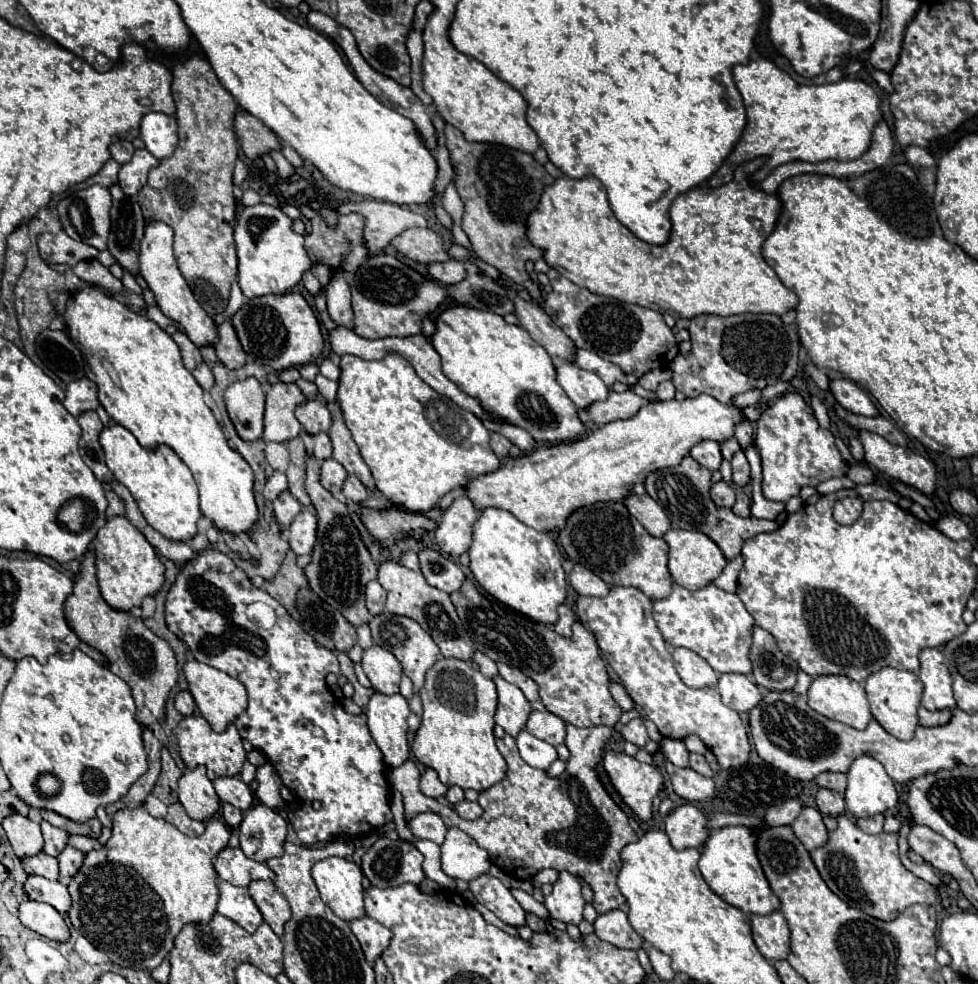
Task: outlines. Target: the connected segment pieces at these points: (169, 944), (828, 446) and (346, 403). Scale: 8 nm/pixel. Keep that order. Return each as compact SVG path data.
M143 806L125 808L113 814L113 834L109 842L85 854L85 862L69 882L69 894L73 906L67 912L71 924L99 950L103 950L111 962L119 966L157 968L173 948L173 940L185 924L209 922L217 912L219 890L213 858L229 844L229 828L215 818L205 822L201 836L185 836L173 824L163 818L153 818Z
M785 394L771 404L757 420L757 432L755 446L759 446L763 466L763 494L769 500L787 502L803 486L817 486L821 480L847 474L847 464L835 446L835 436L817 424L811 406L799 394Z
M345 354L339 368L337 402L343 420L371 468L377 490L393 504L411 512L429 510L447 492L499 468L499 458L487 442L487 428L481 420L457 408L449 398L441 400L399 354L387 354L373 362Z

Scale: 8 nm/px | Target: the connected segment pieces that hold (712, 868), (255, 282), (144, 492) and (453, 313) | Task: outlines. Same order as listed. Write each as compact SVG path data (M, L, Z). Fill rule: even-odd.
M727 826L721 830L713 830L707 836L707 842L701 850L699 870L709 888L721 896L727 904L743 910L745 914L771 914L779 910L779 900L769 888L769 882L761 870L755 850L755 828L745 826Z
M271 204L243 208L235 224L235 244L239 256L239 286L247 298L291 292L311 268L305 238L293 230L293 220Z
M119 424L103 428L99 442L105 452L107 468L113 472L119 484L129 488L147 524L169 540L191 540L197 534L197 520L203 514L199 510L197 484L191 476L191 470L181 462L181 458L167 446L159 446L157 450L143 448L137 438Z
M453 306L437 318L437 332L431 338L431 344L443 360L443 374L453 384L457 384L467 396L477 398L481 402L481 408L495 420L527 430L535 438L535 442L541 444L575 440L575 436L579 438L585 432L585 424L579 420L577 406L557 384L551 356L523 328L507 324L501 316L493 312L483 312L467 306Z

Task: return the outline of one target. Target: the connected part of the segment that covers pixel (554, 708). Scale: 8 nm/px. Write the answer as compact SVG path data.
M465 578L463 586L451 594L451 602L463 622L467 636L477 652L483 652L493 662L503 662L519 668L539 686L543 706L561 720L575 726L615 726L623 714L607 688L609 674L601 660L593 632L581 622L573 624L573 636L563 638L553 628L531 622L531 618L511 610L499 600L483 594L477 584Z

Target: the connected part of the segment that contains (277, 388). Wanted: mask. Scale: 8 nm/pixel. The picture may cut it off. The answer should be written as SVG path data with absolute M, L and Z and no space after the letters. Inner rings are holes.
M277 382L267 386L265 402L265 424L263 440L265 442L287 442L301 432L301 424L295 418L295 406L305 400L297 384Z

